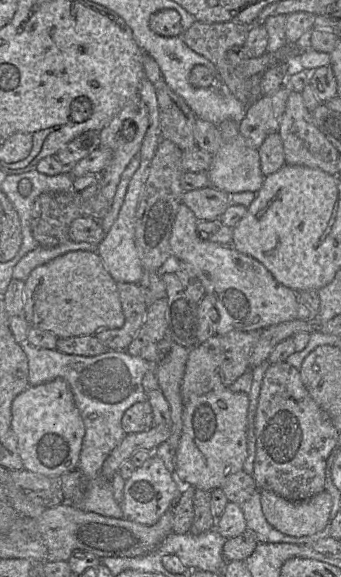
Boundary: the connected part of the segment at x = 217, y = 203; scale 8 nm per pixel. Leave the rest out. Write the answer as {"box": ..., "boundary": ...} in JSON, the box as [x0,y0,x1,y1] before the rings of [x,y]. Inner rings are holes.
{"box":[182,185,230,222],"boundary":[[[211,185],[185,191],[182,203],[189,207],[199,222],[219,219],[230,205],[228,193]]]}

